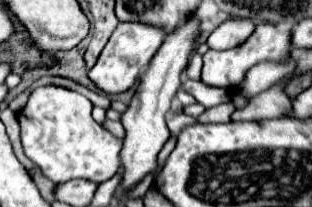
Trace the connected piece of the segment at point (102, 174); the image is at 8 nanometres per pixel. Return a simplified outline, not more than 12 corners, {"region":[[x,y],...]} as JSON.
{"region":[[39,86],[19,112],[31,162],[55,184],[101,184],[121,140],[93,104]]}

